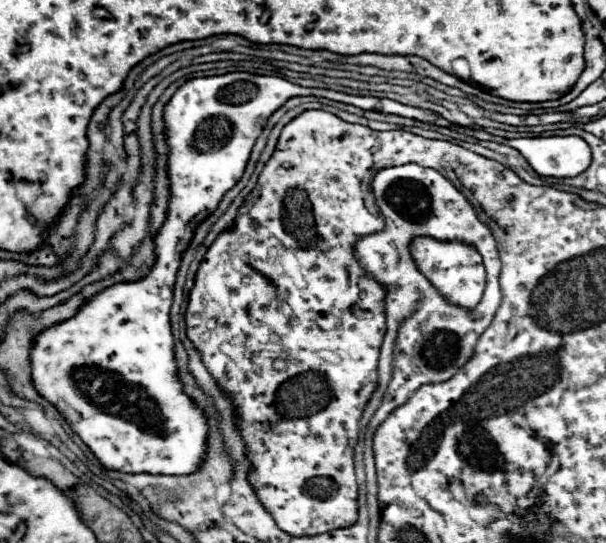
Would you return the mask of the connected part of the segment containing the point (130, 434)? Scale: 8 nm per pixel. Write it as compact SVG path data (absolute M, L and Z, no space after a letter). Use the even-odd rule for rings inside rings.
M230 72L224 76L210 76L192 78L184 86L176 90L172 100L166 104L164 122L166 122L166 136L170 146L168 158L168 176L172 184L172 196L168 206L168 218L164 226L156 234L156 264L152 266L150 274L138 282L116 284L102 294L94 296L90 302L82 306L82 310L68 322L62 322L54 328L44 330L34 342L32 350L32 378L38 392L54 404L62 416L68 420L72 430L82 438L82 442L94 452L94 456L112 470L120 472L146 472L146 474L192 474L198 470L202 460L206 458L208 446L208 416L198 404L184 394L182 382L178 378L178 364L174 356L174 336L170 330L170 306L172 306L172 290L176 282L176 272L180 268L182 254L186 252L188 244L194 238L196 228L204 222L220 204L222 196L236 186L242 178L252 146L256 138L262 134L268 118L288 100L294 96L324 96L336 102L354 104L362 110L380 110L388 114L398 114L406 118L414 118L428 124L438 124L446 128L454 128L458 132L470 134L478 140L494 140L516 148L528 164L540 176L554 176L554 178L568 178L582 174L590 162L590 146L580 136L538 136L538 138L498 138L484 130L472 130L456 126L432 110L422 110L414 106L400 104L390 98L374 98L374 96L352 96L346 92L336 92L328 88L304 88L292 84L280 76L258 76L250 72Z

